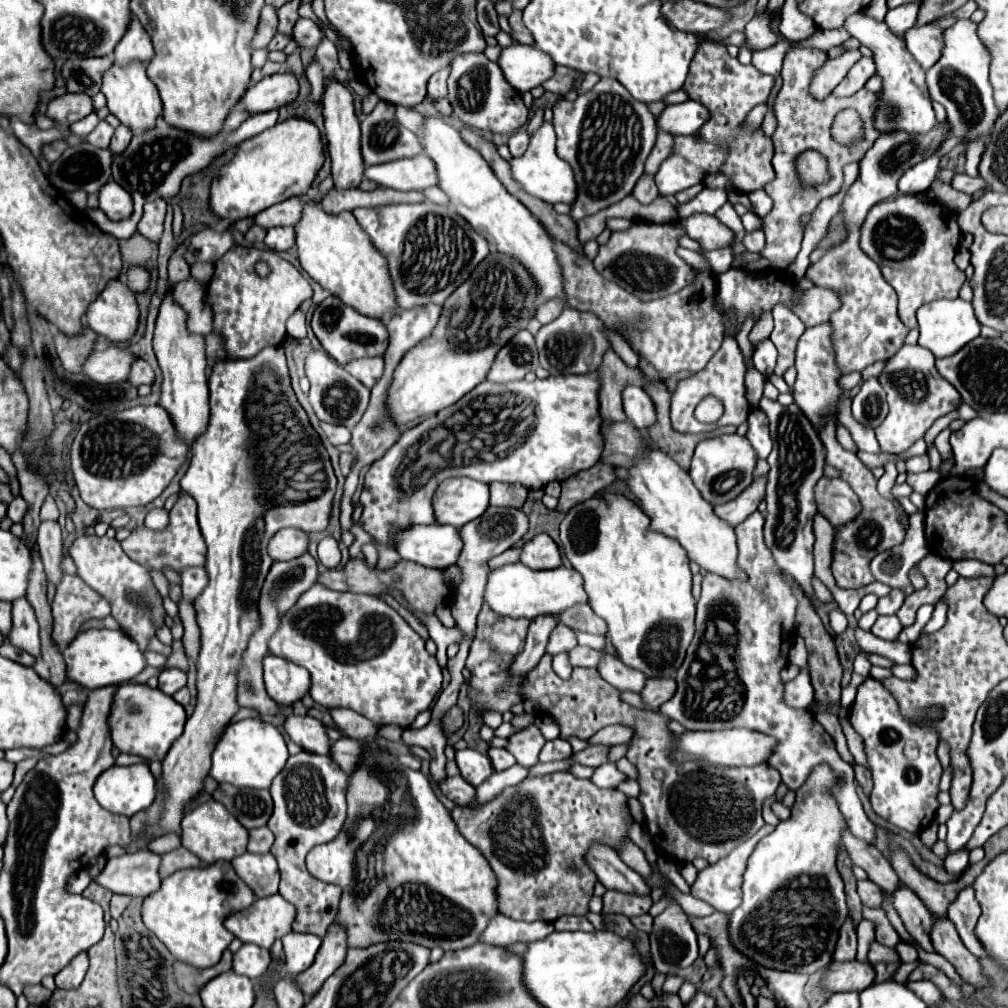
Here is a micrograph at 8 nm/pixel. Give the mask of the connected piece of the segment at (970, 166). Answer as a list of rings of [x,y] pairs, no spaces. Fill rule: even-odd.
[[[972,142],[968,146],[968,152],[966,152],[966,174],[972,176],[972,178],[978,178],[978,164],[980,164],[980,156],[982,156],[982,144],[984,142]]]

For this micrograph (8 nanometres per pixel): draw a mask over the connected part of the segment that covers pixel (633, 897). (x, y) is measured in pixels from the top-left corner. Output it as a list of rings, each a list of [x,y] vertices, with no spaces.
[[[608,890],[604,896],[604,912],[612,914],[624,914],[628,918],[646,914],[650,910],[650,896],[638,896],[638,894],[624,894],[616,890]]]

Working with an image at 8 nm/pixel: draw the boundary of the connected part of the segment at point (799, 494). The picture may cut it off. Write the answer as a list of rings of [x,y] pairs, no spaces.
[[[762,398],[758,408],[770,420],[770,436],[774,442],[774,450],[768,456],[770,474],[766,484],[766,524],[764,536],[766,544],[774,554],[778,568],[788,572],[796,584],[806,592],[808,598],[814,596],[812,578],[814,578],[814,532],[812,532],[812,516],[816,514],[814,504],[814,484],[822,478],[824,468],[824,444],[818,438],[814,424],[800,412],[796,404],[782,406],[776,400]]]

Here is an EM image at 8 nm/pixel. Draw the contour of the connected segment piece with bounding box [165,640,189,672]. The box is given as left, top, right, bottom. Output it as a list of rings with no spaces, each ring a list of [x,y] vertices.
[[[174,640],[171,644],[172,652],[167,659],[165,668],[176,667],[184,672],[188,672],[189,665],[186,656],[184,656],[184,649],[181,640]]]

